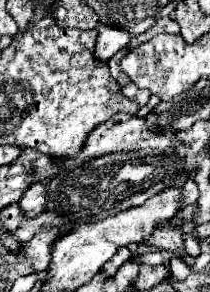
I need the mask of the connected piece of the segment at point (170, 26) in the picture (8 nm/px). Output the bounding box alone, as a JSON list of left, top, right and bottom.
[131,17,179,49]

